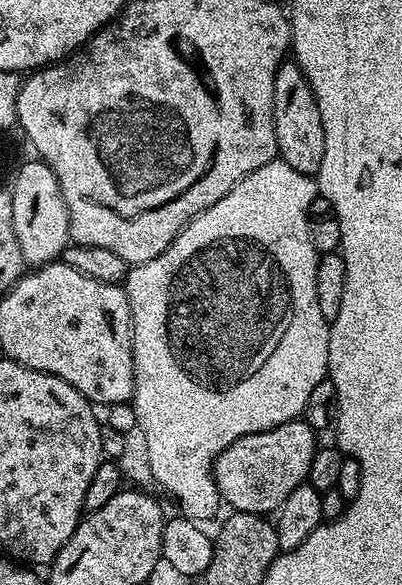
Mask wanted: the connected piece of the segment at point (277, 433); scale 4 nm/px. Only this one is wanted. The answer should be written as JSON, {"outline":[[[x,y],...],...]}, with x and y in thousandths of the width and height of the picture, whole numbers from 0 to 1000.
{"outline":[[[739,715],[572,756],[527,793],[527,815],[550,856],[590,875],[619,875],[634,882],[684,877],[697,862],[711,858],[721,838],[764,822],[771,790],[781,790],[791,764],[786,745],[789,733]]]}

